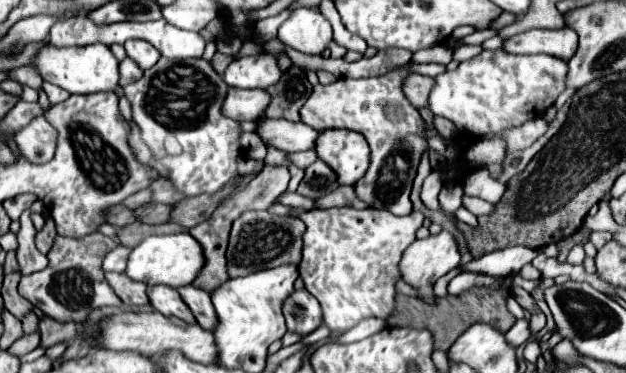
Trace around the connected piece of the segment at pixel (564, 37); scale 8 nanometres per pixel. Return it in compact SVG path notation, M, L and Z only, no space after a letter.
M570 27L562 29L528 29L514 37L504 39L508 53L546 53L552 57L572 59L578 49L578 35Z

